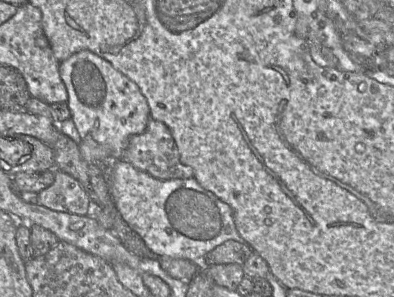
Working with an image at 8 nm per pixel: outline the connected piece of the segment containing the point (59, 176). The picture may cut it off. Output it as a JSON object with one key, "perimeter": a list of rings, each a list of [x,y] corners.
{"perimeter":[[[55,169],[53,183],[40,191],[37,204],[53,211],[90,216],[91,202],[81,184],[68,173]]]}

